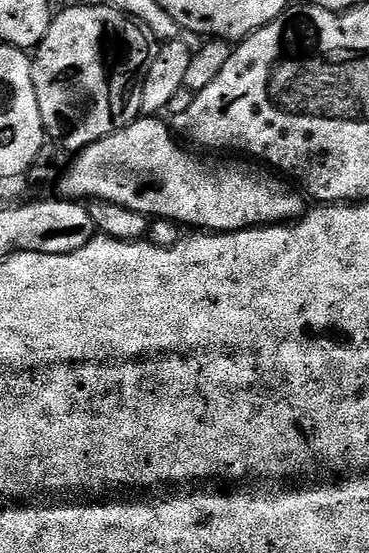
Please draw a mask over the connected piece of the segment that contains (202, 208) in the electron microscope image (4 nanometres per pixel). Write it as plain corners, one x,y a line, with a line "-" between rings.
140,116
125,128
78,151
69,169
57,183
58,193
68,200
112,202
121,208
141,212
152,219
167,218
171,222
179,223
180,227
195,226
191,228
213,234
232,234
238,230
250,230
253,226
278,226
303,217
305,213
304,195
294,185
288,184
279,176
270,178
266,174
268,173
266,169
247,160
206,162
205,159
198,158
197,155
190,154
187,150
182,150
178,140
174,138
176,135
172,127
168,123
167,127
162,122
163,120
159,116

